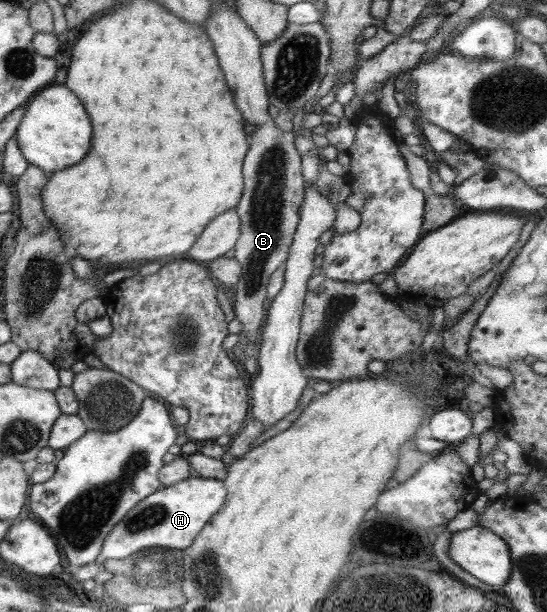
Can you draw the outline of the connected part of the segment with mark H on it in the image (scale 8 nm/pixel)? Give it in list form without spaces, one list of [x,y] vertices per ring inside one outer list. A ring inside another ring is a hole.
[[[188,478],[170,486],[162,486],[132,507],[107,535],[97,563],[125,559],[141,549],[171,548],[183,551],[205,527],[205,523],[223,507],[227,496],[224,481],[210,478]]]

